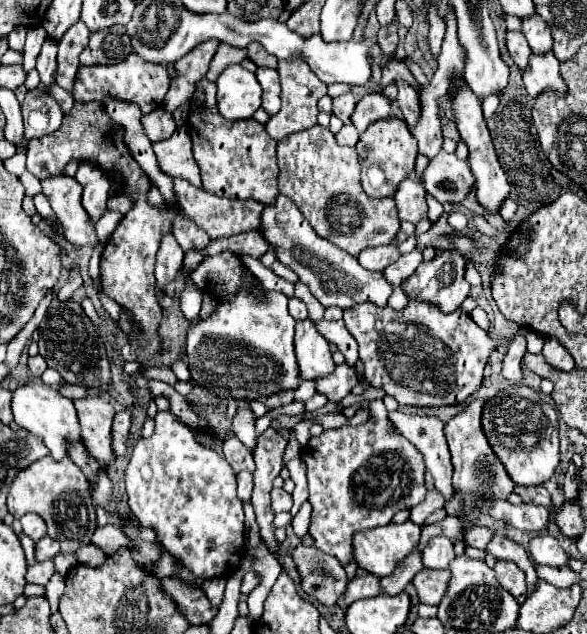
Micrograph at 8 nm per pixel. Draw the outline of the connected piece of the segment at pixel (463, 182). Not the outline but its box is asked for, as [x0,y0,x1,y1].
[423,152,475,204]

